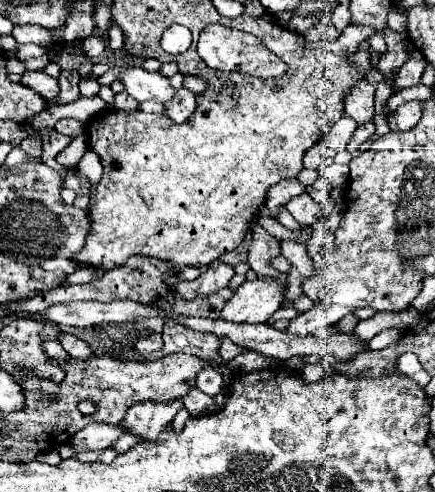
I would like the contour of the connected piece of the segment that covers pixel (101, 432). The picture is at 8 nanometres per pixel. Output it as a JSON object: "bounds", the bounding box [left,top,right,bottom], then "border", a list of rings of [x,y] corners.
{"bounds":[71,422,125,450],"border":[[[93,422],[75,434],[71,438],[71,444],[77,450],[103,450],[113,446],[123,434],[125,434],[125,426],[119,426],[119,424],[109,426],[109,424]]]}

